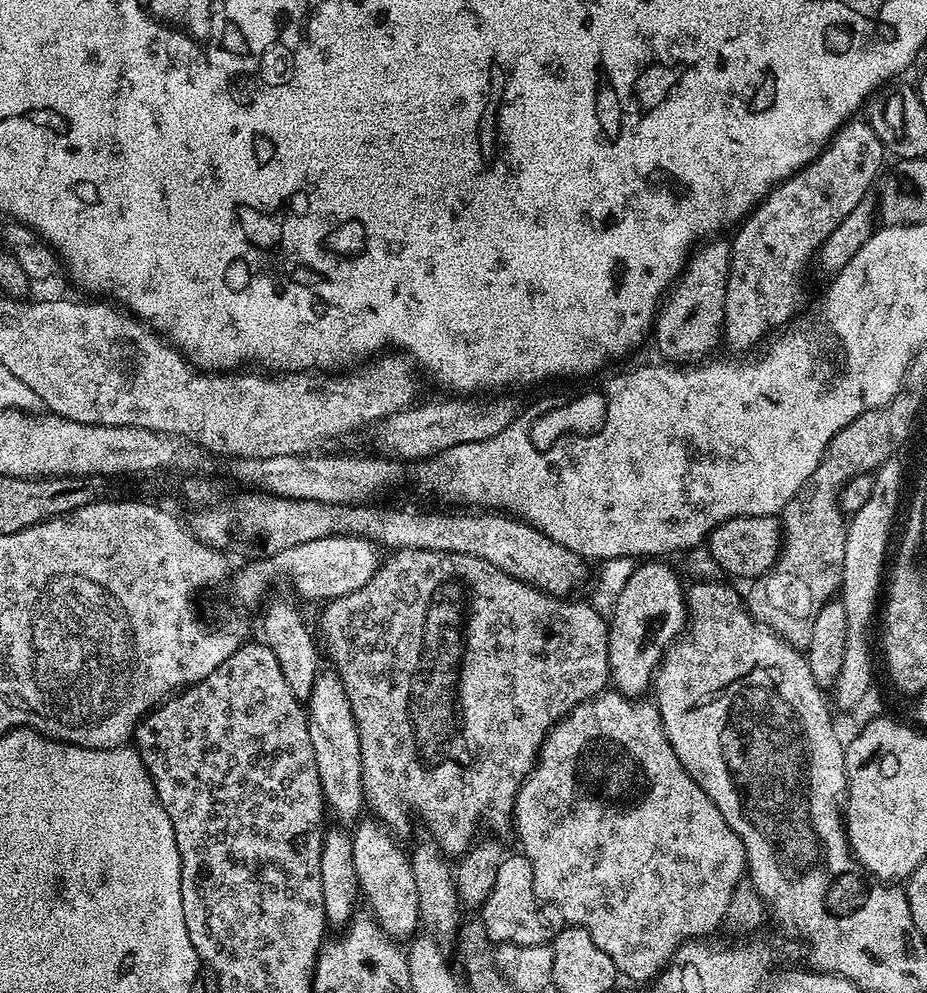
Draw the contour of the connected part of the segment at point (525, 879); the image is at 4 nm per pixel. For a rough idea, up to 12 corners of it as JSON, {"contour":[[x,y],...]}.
{"contour":[[505,855],[482,905],[493,945],[551,944],[565,923],[534,894],[528,857]]}

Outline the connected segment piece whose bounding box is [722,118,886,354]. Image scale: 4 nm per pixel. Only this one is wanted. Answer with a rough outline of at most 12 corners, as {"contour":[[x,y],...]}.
{"contour":[[853,118],[730,240],[723,343],[791,321],[804,271],[871,193],[885,148]]}

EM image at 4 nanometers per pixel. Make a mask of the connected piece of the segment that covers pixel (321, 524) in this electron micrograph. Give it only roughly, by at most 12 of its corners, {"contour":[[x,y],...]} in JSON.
{"contour":[[258,490],[200,506],[211,548],[271,558],[331,536],[470,554],[549,596],[585,557],[488,510],[446,516]]}

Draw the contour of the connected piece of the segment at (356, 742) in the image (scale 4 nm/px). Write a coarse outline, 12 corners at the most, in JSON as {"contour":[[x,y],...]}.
{"contour":[[337,672],[316,673],[306,711],[325,805],[365,807],[360,731]]}

